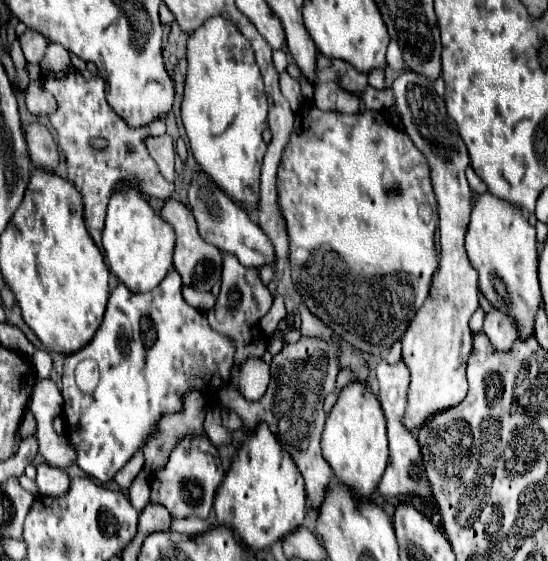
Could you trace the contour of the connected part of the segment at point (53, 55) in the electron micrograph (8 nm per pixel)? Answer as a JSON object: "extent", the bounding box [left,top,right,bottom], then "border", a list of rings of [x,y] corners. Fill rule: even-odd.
{"extent":[40,44,70,72],"border":[[[48,44],[48,50],[44,58],[40,60],[42,72],[64,72],[64,68],[70,68],[70,56],[68,50],[60,44]]]}

